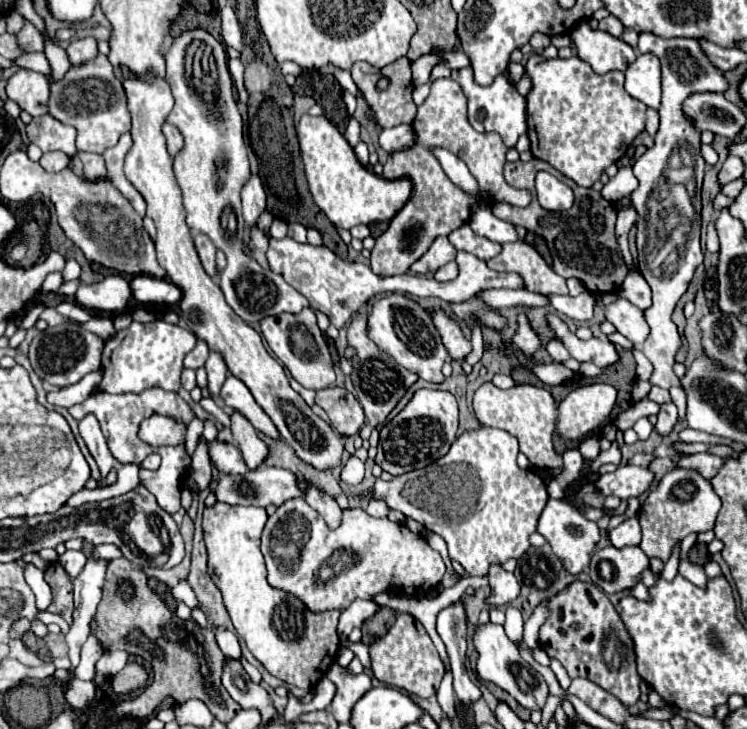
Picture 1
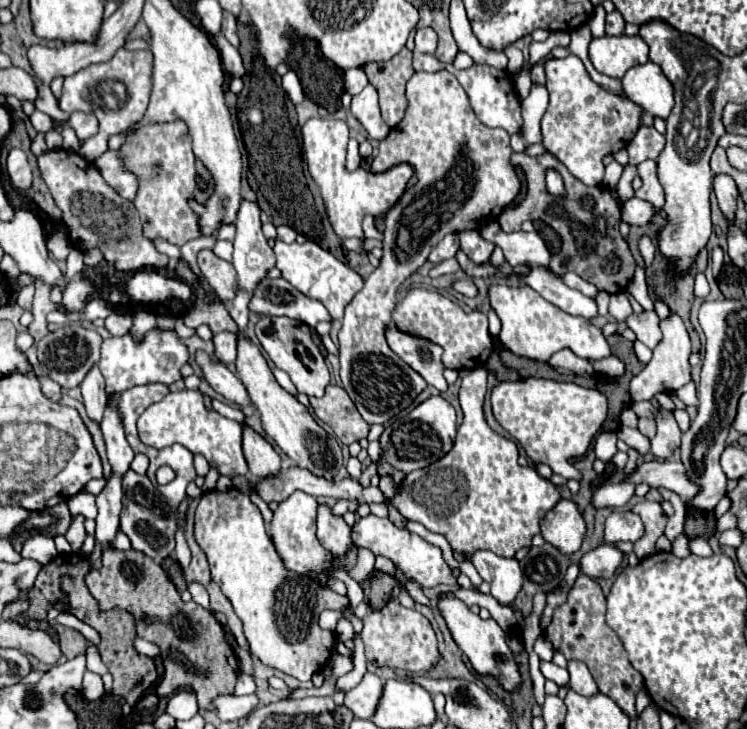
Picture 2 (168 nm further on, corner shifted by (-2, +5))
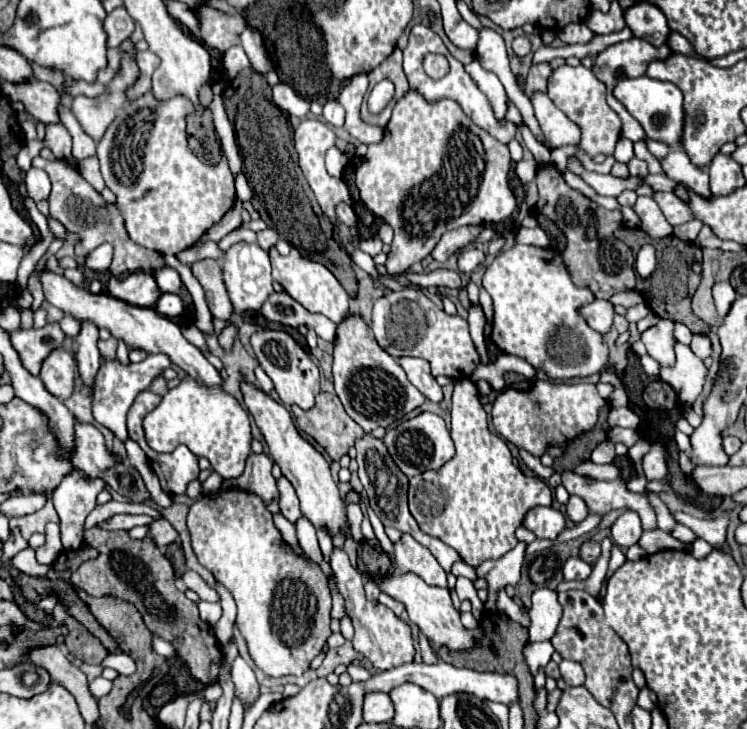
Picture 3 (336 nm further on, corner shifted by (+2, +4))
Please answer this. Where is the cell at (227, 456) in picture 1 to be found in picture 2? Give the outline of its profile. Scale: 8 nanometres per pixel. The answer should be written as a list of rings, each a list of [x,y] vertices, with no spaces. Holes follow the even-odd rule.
[[[200,390],[170,392],[164,400],[146,408],[138,418],[138,432],[146,446],[160,450],[178,442],[192,454],[202,454],[212,468],[228,478],[248,474],[248,464],[242,454],[242,424],[220,416],[214,408],[206,408],[204,394]]]

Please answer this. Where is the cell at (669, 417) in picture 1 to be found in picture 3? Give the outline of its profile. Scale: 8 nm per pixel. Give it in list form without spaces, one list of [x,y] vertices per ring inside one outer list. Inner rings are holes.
[[[650,441],[650,451],[644,455],[644,473],[648,481],[666,477],[666,445],[662,441]]]

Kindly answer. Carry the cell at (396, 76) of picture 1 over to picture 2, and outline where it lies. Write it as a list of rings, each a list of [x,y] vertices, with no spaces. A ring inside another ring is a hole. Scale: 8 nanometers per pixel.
[[[402,48],[400,54],[396,54],[388,62],[370,62],[364,66],[364,72],[368,74],[370,84],[378,90],[380,96],[380,110],[384,122],[394,128],[404,112],[406,112],[406,82],[408,76],[414,74],[412,70],[412,52],[408,48]]]

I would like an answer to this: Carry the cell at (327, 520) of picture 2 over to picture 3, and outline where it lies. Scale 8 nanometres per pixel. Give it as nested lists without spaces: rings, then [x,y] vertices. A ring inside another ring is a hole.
[[[340,547],[332,549],[330,565],[332,565],[332,571],[338,579],[340,593],[346,599],[346,609],[348,609],[348,615],[350,615],[354,631],[356,631],[354,639],[352,639],[354,649],[360,655],[364,655],[380,671],[386,671],[386,669],[392,669],[392,667],[398,667],[404,663],[412,663],[416,649],[414,649],[414,635],[412,635],[410,625],[378,601],[366,601],[362,575],[350,565],[350,559],[348,559],[344,549],[340,549]]]

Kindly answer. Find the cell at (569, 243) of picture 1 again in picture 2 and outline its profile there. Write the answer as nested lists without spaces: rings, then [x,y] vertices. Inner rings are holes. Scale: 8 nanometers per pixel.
[[[512,154],[512,164],[520,166],[526,174],[526,198],[518,206],[508,206],[500,216],[498,224],[504,232],[518,232],[522,222],[526,220],[544,220],[550,224],[560,236],[562,236],[562,250],[552,256],[550,270],[554,274],[566,274],[574,272],[586,282],[594,284],[598,290],[604,290],[608,294],[624,292],[628,282],[634,276],[636,262],[634,256],[626,244],[626,240],[620,234],[620,208],[622,204],[612,196],[612,190],[606,186],[586,186],[580,180],[576,180],[568,168],[552,154],[530,158],[526,154]],[[546,170],[556,170],[562,180],[566,194],[550,196],[546,192]]]

